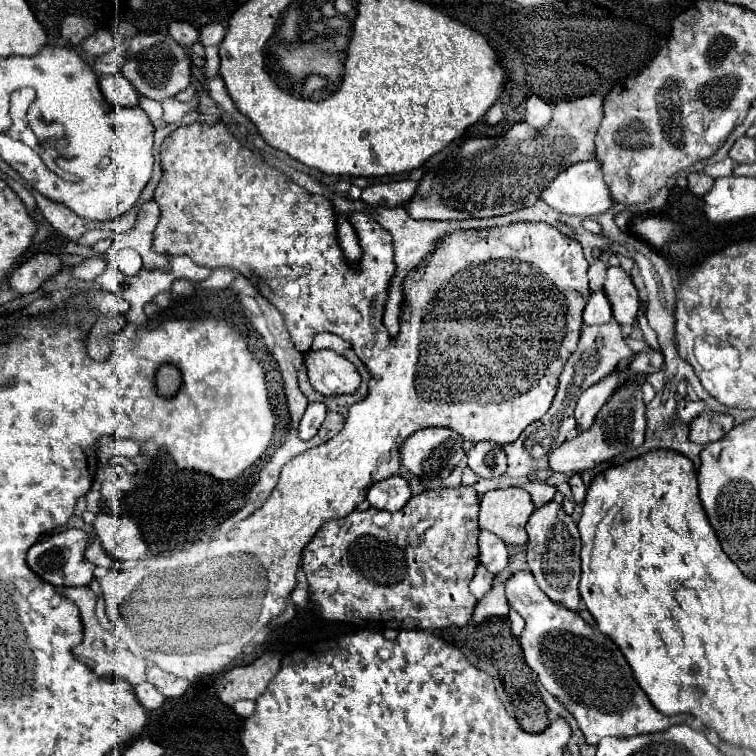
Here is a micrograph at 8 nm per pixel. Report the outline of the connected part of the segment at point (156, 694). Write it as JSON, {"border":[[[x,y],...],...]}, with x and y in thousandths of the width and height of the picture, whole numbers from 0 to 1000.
{"border":[[[187,902],[184,907],[179,907],[179,921],[197,939],[205,939],[205,937],[210,937],[218,929],[216,918],[197,902]]]}

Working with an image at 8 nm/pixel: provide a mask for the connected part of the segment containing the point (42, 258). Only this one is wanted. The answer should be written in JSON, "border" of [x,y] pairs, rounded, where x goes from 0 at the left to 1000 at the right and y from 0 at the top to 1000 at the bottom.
{"border":[[[49,336],[44,344],[22,352],[12,365],[12,381],[25,389],[36,392],[54,378],[62,368],[73,365],[81,357],[81,344],[75,336]]]}

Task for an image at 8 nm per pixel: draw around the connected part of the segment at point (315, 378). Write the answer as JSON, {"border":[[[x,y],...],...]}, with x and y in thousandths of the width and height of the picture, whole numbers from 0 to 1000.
{"border":[[[411,463],[401,476],[411,511],[427,524],[467,521],[475,513],[478,497],[456,471],[440,463]]]}

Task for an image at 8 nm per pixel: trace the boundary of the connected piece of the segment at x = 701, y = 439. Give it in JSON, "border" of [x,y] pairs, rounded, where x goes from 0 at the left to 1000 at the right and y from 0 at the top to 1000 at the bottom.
{"border":[[[927,545],[911,561],[911,582],[919,587],[938,587],[954,582],[970,566],[970,553],[951,545]]]}

